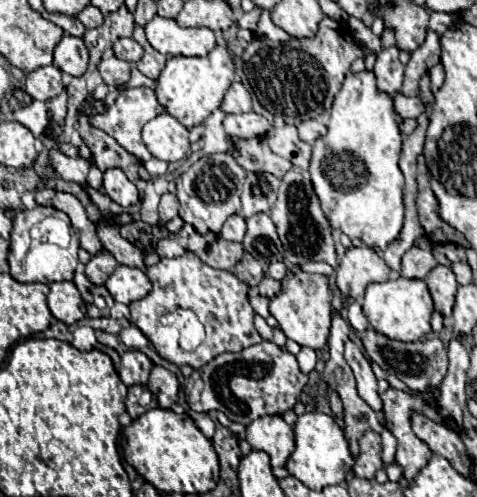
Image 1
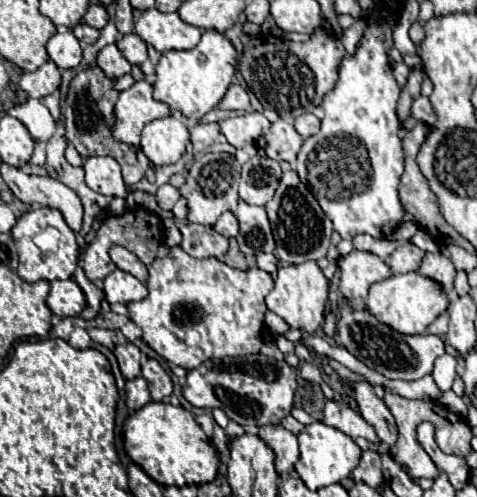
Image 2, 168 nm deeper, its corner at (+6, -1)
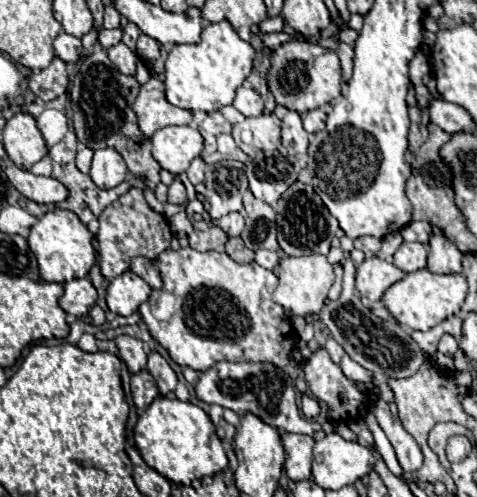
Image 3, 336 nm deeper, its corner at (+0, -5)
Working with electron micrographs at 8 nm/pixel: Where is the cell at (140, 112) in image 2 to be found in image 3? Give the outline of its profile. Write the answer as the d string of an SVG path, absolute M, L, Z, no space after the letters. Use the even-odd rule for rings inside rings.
M154 76L142 86L142 90L134 102L134 112L138 116L140 130L148 138L164 126L190 124L192 122L192 112L178 108L178 106L172 106L166 100L164 82L154 78Z

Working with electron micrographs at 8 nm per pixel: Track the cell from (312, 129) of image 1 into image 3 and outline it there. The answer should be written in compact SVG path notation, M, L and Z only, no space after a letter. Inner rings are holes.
M310 110L310 112L306 112L306 116L304 116L304 128L308 132L312 132L312 134L320 132L324 128L324 124L326 124L326 114L322 110Z

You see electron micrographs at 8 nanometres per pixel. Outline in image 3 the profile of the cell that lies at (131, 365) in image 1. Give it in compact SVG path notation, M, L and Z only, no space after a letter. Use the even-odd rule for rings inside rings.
M118 336L116 340L118 346L118 356L126 362L130 374L136 374L140 370L146 368L146 350L144 350L144 342L132 336Z

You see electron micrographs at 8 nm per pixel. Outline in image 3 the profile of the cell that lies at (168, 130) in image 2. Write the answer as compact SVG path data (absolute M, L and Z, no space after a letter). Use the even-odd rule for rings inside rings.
M166 126L152 136L152 156L170 174L188 172L190 162L200 156L204 138L190 126Z

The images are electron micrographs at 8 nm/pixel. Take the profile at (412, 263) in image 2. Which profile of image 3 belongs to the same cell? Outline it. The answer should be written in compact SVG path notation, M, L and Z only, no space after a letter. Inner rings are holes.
M402 242L394 254L394 264L404 272L426 268L426 248L420 242Z

